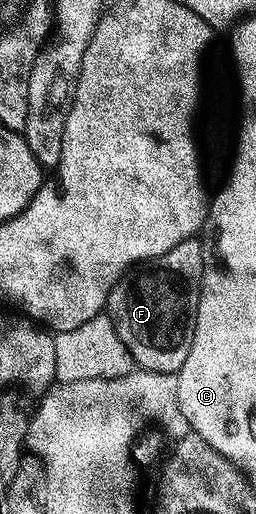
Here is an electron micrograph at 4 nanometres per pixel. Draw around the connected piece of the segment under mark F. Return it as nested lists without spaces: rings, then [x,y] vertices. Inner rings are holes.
[[[192,239],[177,243],[177,247],[165,251],[165,255],[132,265],[111,288],[106,312],[138,368],[178,374],[193,343],[201,286],[203,242]]]

